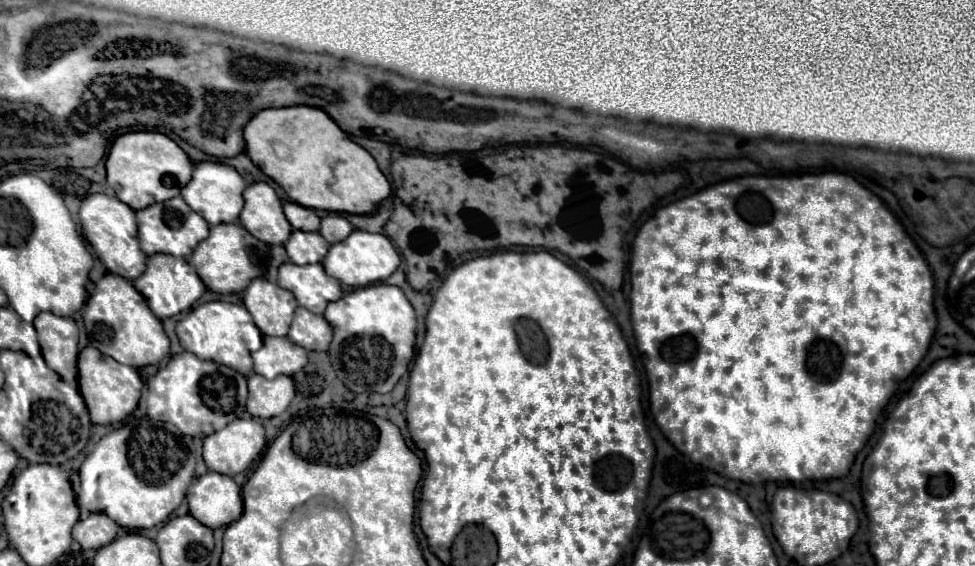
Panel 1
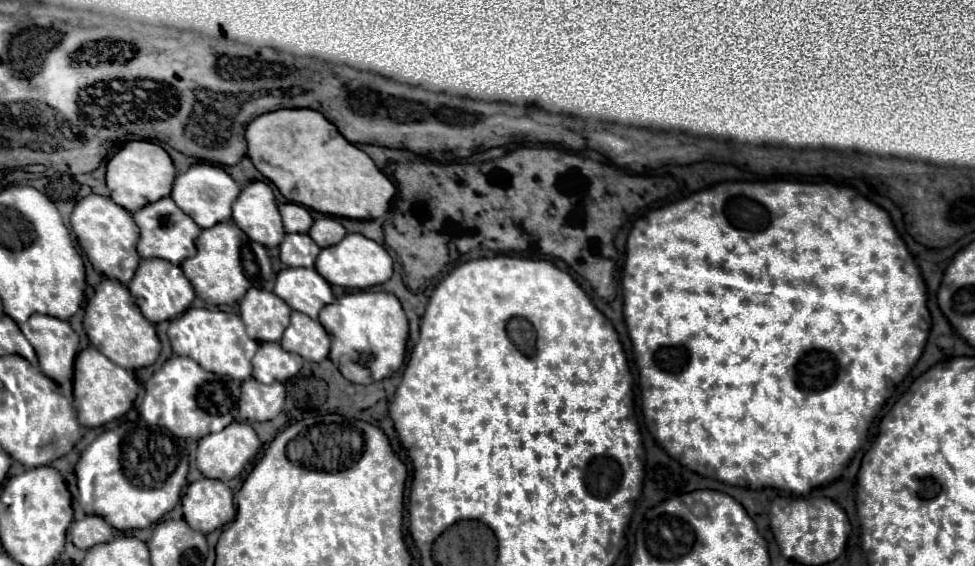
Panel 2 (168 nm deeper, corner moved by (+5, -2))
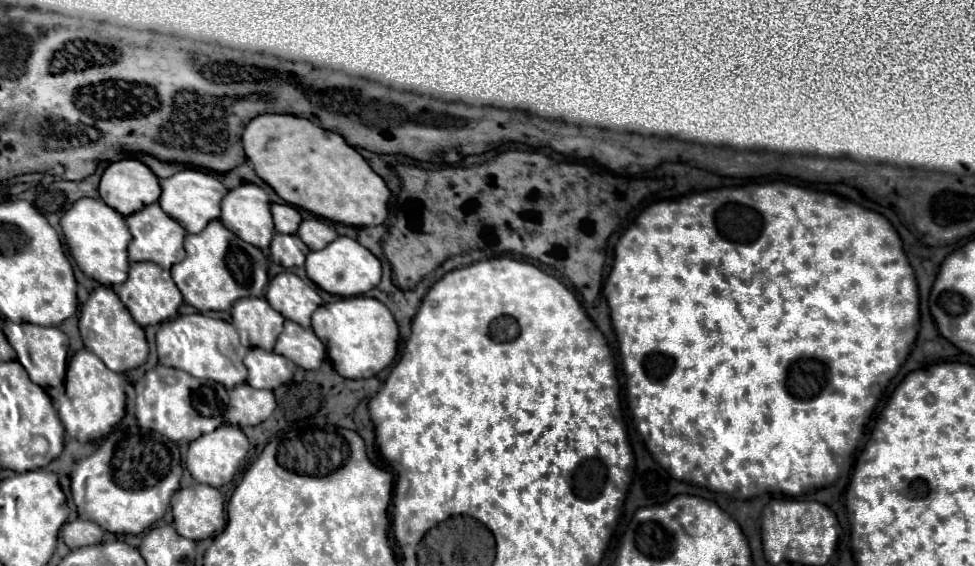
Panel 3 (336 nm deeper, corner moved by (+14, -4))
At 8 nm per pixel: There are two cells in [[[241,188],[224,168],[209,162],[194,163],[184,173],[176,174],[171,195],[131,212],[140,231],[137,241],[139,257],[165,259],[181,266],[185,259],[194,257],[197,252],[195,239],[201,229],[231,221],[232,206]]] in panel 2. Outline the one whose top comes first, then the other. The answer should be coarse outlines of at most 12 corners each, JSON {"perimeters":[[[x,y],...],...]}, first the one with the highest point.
{"perimeters":[[[224,168],[176,174],[176,206],[209,229],[231,221],[241,186]],[[170,196],[131,212],[141,259],[181,266],[201,227]]]}

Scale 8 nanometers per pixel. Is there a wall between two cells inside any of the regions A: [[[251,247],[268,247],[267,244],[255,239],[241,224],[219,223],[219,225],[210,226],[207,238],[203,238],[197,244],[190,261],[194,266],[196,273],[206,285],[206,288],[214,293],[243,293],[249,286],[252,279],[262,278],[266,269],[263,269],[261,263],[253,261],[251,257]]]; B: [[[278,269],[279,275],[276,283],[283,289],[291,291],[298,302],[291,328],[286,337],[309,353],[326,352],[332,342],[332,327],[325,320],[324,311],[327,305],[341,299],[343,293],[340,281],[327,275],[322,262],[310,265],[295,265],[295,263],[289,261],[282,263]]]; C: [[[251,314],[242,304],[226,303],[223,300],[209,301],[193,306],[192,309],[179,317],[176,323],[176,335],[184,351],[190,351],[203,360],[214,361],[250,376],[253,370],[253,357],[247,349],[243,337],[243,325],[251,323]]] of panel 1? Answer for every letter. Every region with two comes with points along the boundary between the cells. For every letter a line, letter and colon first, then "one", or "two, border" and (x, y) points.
A: one
B: two, border (298, 306), (302, 305), (312, 312), (323, 316)
C: one

